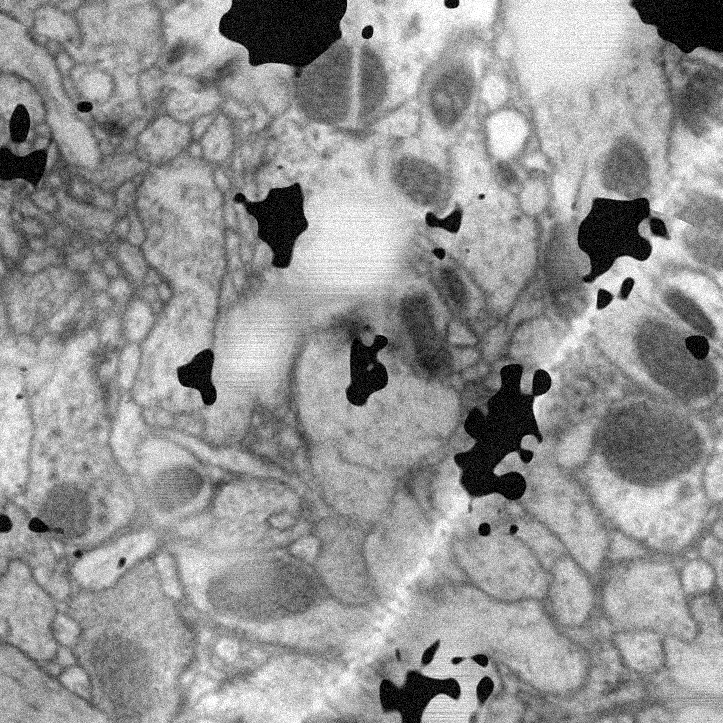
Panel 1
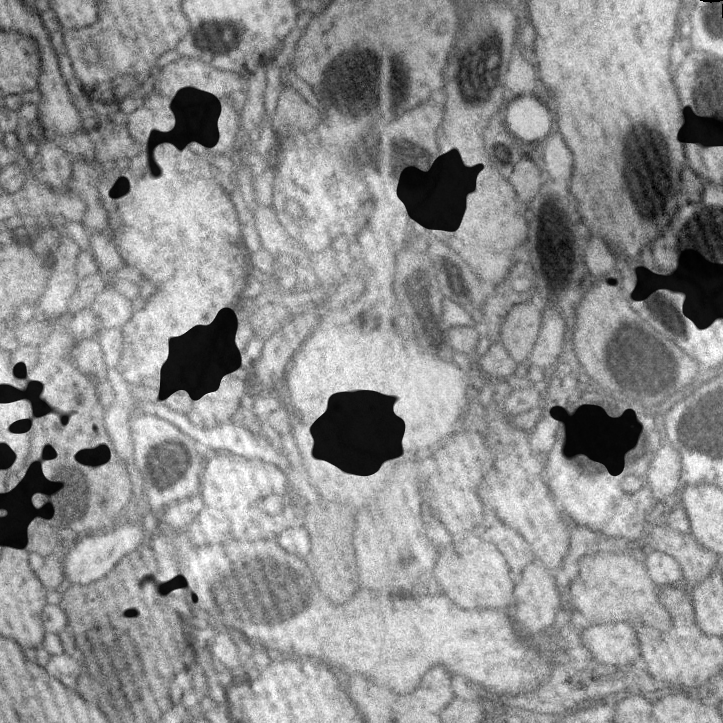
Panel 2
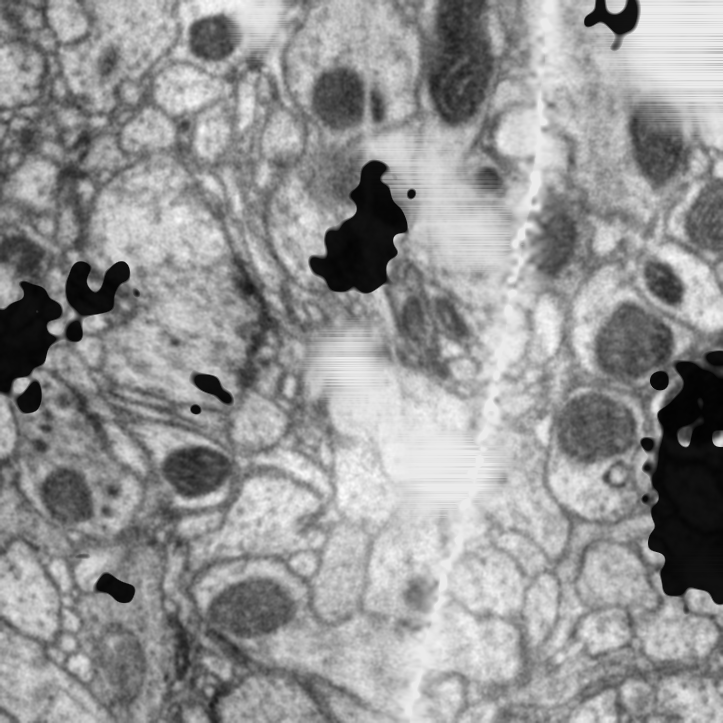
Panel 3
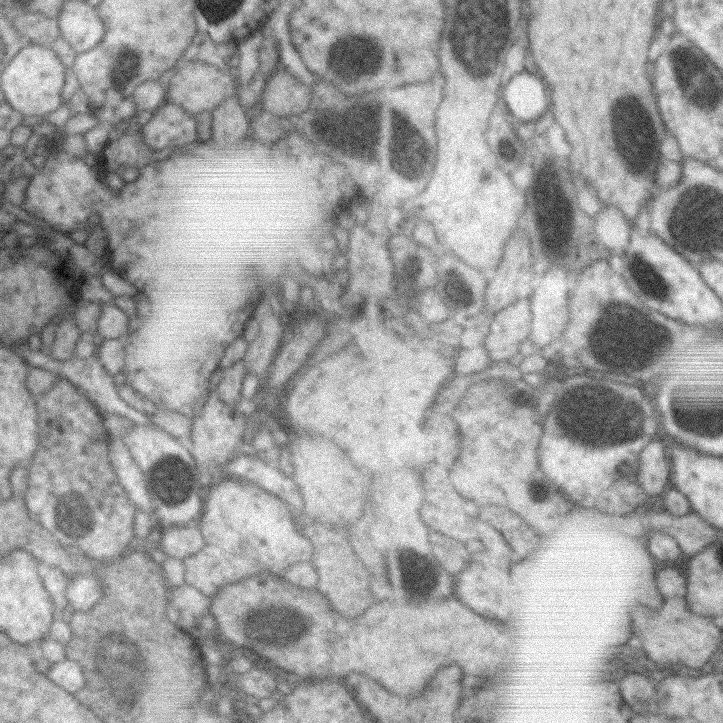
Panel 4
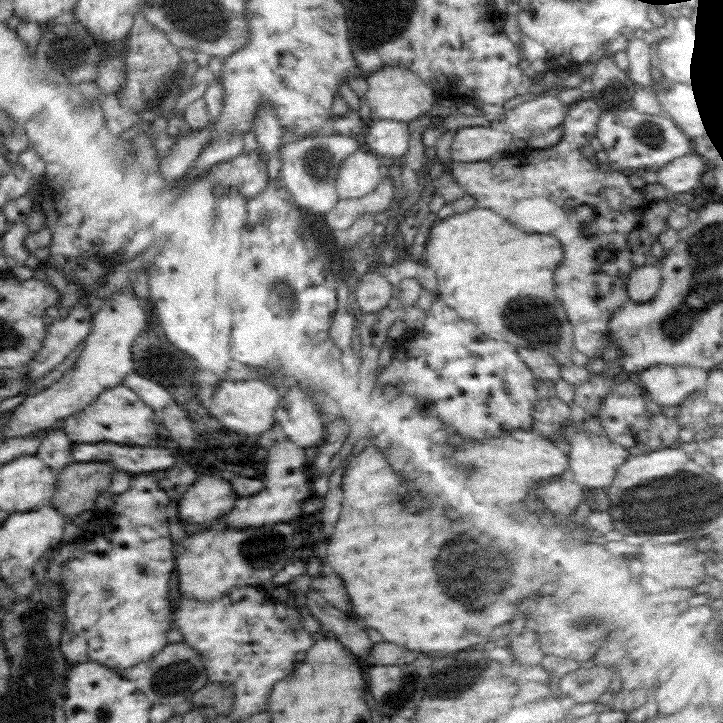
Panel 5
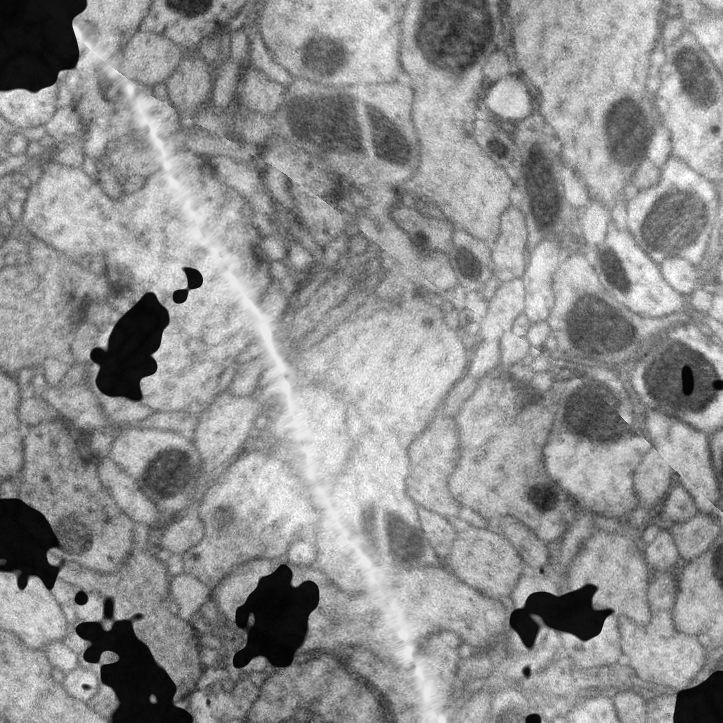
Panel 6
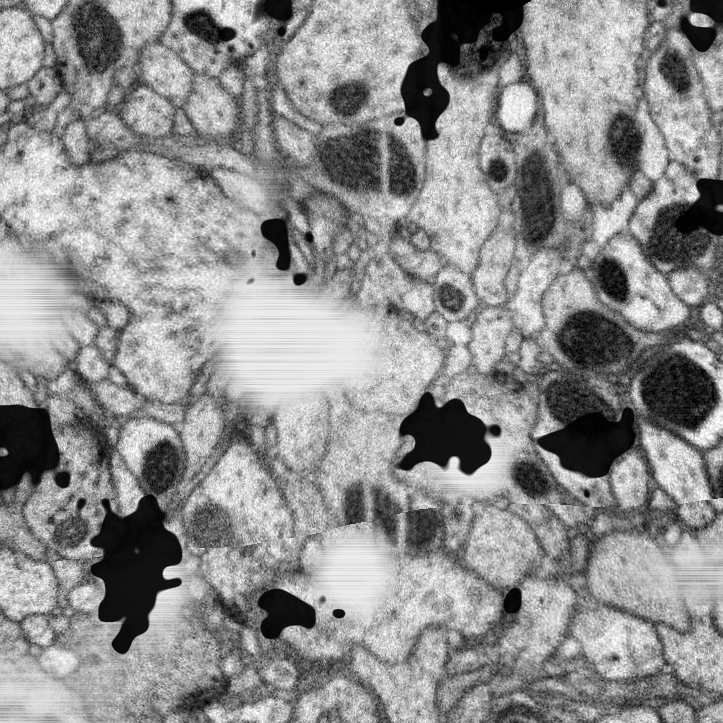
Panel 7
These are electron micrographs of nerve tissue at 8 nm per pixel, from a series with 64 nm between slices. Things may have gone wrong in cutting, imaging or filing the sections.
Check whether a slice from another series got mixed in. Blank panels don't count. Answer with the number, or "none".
5

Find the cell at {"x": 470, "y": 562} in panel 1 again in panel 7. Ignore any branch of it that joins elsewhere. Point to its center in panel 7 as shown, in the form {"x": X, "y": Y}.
{"x": 502, "y": 547}

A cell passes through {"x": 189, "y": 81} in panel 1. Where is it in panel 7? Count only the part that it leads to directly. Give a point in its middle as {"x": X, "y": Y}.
{"x": 161, "y": 69}

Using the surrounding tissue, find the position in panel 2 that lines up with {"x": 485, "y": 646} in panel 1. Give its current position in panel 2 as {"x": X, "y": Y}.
{"x": 443, "y": 659}

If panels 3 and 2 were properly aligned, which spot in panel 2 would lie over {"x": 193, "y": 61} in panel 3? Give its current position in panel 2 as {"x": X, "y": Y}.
{"x": 200, "y": 55}

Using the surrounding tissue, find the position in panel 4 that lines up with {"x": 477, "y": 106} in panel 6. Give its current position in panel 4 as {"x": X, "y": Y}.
{"x": 495, "y": 101}

